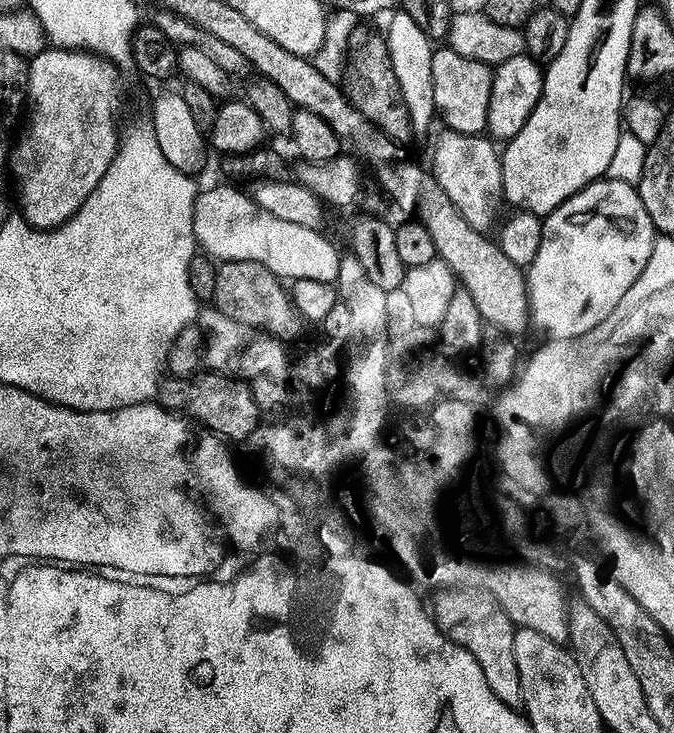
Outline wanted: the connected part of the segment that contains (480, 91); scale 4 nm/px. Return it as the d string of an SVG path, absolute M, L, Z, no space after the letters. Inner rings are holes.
M440 46L432 53L432 69L434 70L434 102L436 103L437 117L442 121L444 119L443 127L450 131L460 131L462 134L481 135L488 127L488 111L490 110L490 94L492 93L492 74L493 69L489 65L478 62L474 58L466 58L462 54L458 54L447 46Z

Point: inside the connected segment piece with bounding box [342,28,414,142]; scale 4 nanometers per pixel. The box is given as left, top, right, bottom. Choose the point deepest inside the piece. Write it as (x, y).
(371, 86)

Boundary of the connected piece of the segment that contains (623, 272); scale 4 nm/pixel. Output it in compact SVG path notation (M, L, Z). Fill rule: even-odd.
M601 178L588 184L578 194L574 194L566 202L558 205L551 214L543 217L544 229L542 230L542 246L538 246L538 254L534 254L534 262L526 269L528 282L528 318L533 329L545 332L549 341L569 341L578 339L580 335L595 329L599 324L604 324L625 303L625 296L630 286L634 286L634 278L642 274L646 262L650 259L651 248L654 246L658 233L652 227L650 214L646 214L646 206L642 206L642 198L639 191L633 185L624 181Z

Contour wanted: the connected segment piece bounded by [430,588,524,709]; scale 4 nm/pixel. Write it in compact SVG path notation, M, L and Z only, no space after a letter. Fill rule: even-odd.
M445 588L437 591L436 596L430 600L430 615L440 627L440 632L450 642L454 642L462 650L466 650L482 666L482 678L486 678L486 686L494 690L496 697L506 706L519 709L524 703L522 698L522 686L518 682L518 662L514 662L514 634L516 628L512 619L498 606L498 602L485 592L472 592L468 588Z

